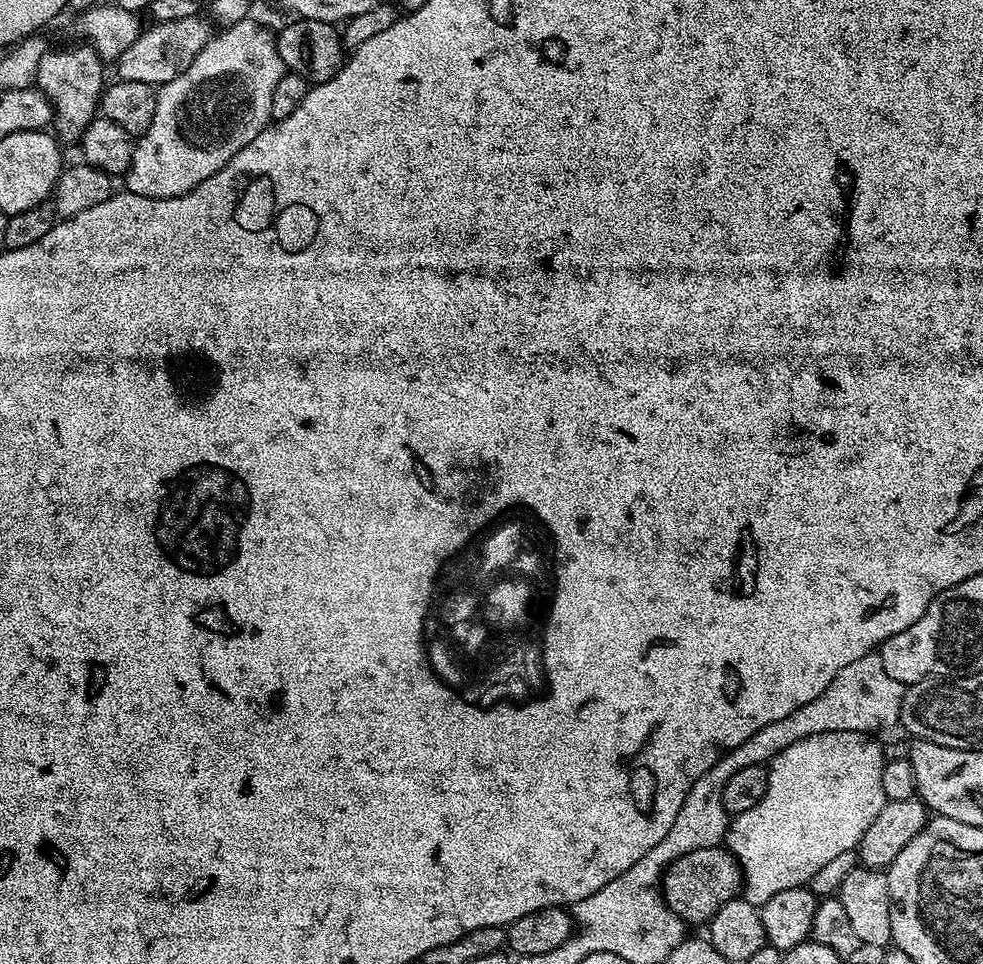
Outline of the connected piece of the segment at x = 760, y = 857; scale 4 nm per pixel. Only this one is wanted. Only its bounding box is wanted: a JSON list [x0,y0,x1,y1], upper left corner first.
[726,730,886,904]

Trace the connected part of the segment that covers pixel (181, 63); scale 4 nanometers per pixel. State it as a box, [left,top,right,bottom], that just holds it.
[115,15,213,86]

